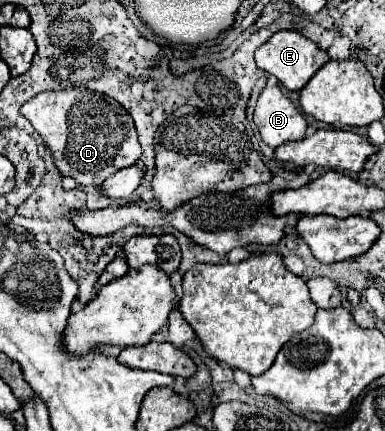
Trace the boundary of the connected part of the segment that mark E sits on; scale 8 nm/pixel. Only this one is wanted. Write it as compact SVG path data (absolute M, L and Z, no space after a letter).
M282 30L282 32L276 32L266 44L262 44L258 50L256 50L256 64L260 70L276 76L286 90L302 90L308 80L314 76L314 72L318 72L326 62L330 60L328 52L320 50L316 42L304 38L300 32L294 32L294 30Z

